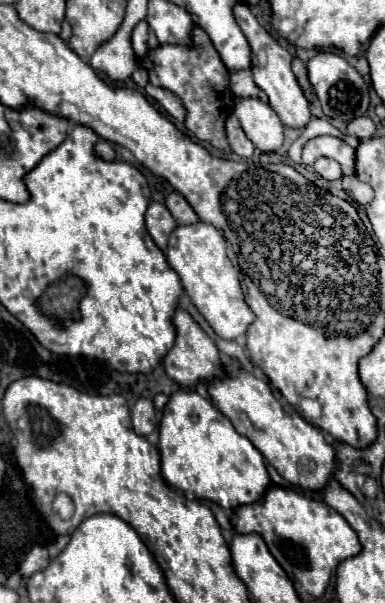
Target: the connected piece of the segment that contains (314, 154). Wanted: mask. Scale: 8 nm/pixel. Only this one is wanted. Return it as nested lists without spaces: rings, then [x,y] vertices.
[[[318,136],[304,146],[302,164],[310,166],[318,158],[332,158],[342,166],[344,176],[354,176],[354,148],[334,136]]]

